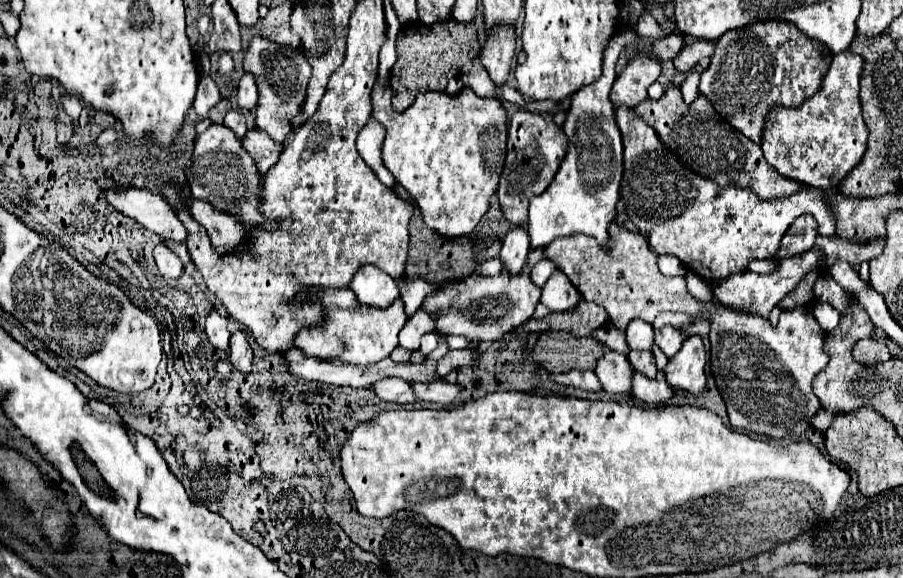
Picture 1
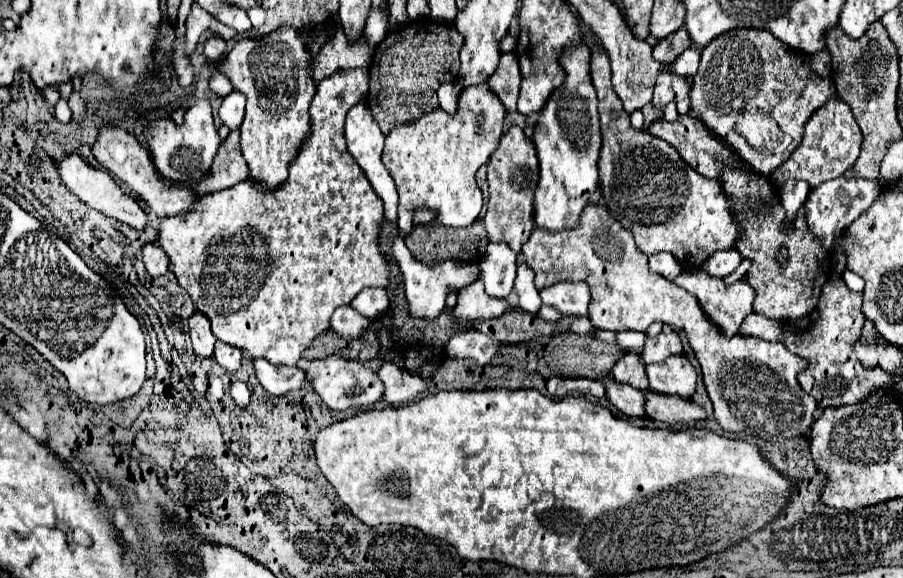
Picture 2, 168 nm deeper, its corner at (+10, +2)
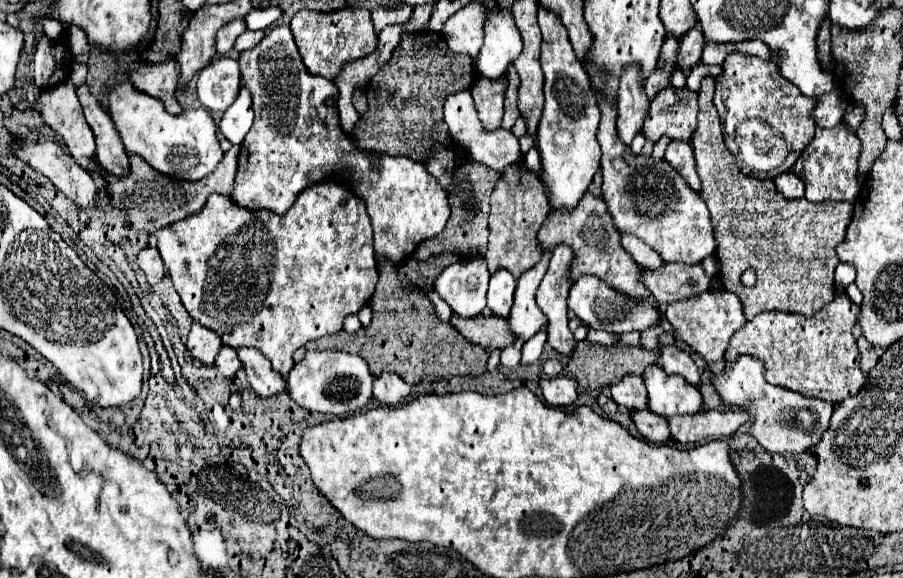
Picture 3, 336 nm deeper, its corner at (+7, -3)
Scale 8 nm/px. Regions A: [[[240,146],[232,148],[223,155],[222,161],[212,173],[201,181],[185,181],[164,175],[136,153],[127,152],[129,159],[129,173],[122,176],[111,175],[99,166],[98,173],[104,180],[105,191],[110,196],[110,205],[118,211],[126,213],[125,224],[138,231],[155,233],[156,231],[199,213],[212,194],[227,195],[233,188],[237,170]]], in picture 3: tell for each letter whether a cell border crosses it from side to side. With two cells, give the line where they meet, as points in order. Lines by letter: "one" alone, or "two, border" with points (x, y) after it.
A: one

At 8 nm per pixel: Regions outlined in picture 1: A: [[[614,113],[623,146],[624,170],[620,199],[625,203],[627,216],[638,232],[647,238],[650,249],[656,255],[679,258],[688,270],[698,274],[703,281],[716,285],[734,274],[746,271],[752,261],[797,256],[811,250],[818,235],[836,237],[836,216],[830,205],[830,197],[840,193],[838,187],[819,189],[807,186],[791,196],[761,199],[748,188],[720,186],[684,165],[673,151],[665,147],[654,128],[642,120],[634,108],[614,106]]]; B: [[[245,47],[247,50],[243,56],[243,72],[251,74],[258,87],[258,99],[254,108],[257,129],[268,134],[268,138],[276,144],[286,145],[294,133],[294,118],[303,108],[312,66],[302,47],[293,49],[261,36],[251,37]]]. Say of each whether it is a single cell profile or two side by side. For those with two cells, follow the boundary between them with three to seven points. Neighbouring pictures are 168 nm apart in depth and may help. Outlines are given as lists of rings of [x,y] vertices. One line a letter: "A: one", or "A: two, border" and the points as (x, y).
A: two, border (818, 234), (816, 221), (809, 214), (801, 214), (788, 226), (778, 248), (768, 257)
B: one

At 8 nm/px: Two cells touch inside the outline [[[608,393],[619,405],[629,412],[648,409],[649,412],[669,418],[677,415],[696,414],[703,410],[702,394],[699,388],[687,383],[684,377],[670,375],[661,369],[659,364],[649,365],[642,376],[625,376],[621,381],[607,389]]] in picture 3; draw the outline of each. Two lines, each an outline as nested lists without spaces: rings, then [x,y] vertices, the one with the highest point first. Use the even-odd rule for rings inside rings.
[[[659,364],[649,365],[642,380],[648,395],[647,409],[655,415],[669,418],[703,410],[699,388],[687,383],[684,377],[664,372]]]
[[[625,376],[618,383],[610,386],[607,391],[620,409],[639,412],[647,408],[648,395],[642,376]]]

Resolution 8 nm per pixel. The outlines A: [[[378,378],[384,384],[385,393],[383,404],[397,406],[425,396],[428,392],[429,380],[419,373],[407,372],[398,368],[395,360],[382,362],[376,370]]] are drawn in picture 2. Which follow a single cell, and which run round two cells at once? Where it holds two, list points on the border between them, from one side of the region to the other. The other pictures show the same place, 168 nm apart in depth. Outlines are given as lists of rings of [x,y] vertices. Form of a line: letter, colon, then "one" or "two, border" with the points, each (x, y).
A: one

